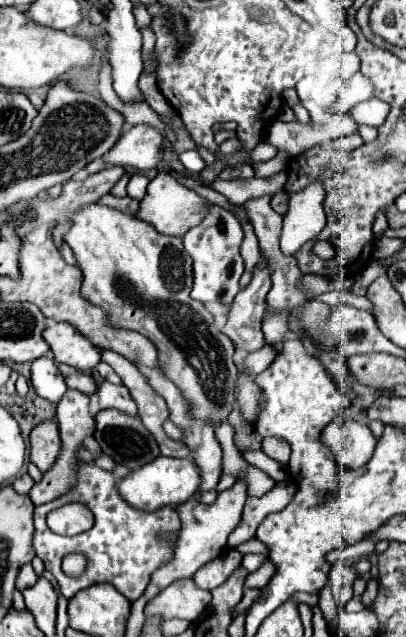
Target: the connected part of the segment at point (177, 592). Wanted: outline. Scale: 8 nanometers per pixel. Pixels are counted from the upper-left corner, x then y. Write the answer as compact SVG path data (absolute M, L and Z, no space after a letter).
M185 578L167 586L161 594L157 594L149 606L147 614L161 614L165 620L169 618L185 618L195 620L209 606L209 590L197 588L193 578Z

